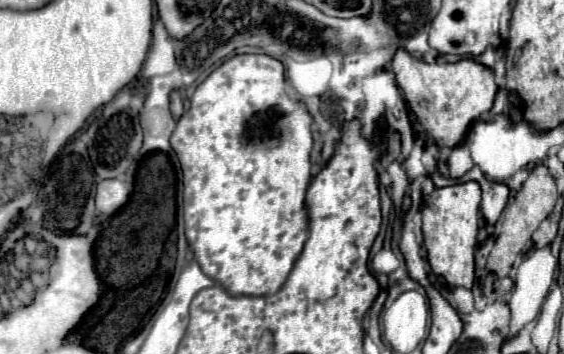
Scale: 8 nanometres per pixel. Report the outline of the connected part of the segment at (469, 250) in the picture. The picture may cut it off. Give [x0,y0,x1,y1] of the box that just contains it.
[421,181,481,289]

